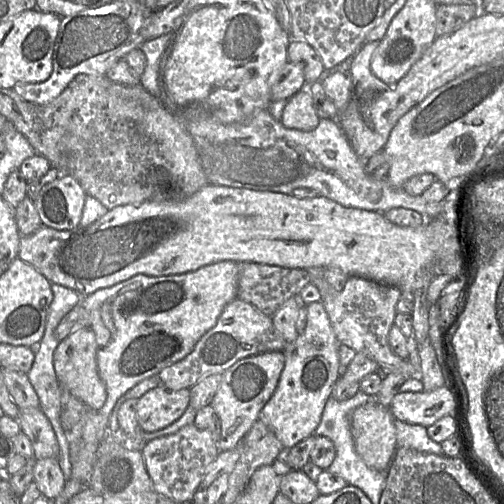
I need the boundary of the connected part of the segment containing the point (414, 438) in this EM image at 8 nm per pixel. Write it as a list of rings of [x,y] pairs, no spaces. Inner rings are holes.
[[[395,419],[397,448],[411,448],[419,452],[443,455],[440,443],[433,441],[427,434],[427,428],[421,425],[407,424]]]

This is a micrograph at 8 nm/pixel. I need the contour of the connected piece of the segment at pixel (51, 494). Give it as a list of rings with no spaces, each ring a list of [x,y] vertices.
[[[44,458],[35,461],[33,481],[47,498],[56,500],[62,493],[67,479],[57,458]]]

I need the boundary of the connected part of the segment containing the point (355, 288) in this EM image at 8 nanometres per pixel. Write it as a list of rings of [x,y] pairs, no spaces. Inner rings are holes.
[[[325,268],[306,269],[309,272],[310,284],[316,286],[332,328],[338,341],[357,353],[362,353],[374,360],[385,373],[399,373],[406,379],[421,380],[421,366],[417,371],[406,359],[397,356],[388,343],[388,335],[397,315],[396,305],[402,291],[394,286],[381,284],[360,276],[349,276],[342,291],[335,291],[325,278]]]

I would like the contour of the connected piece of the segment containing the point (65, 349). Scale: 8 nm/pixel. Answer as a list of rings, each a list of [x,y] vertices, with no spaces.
[[[81,327],[60,341],[53,354],[53,365],[58,381],[72,395],[92,409],[100,409],[106,401],[107,392],[97,368],[97,342],[90,327]]]

